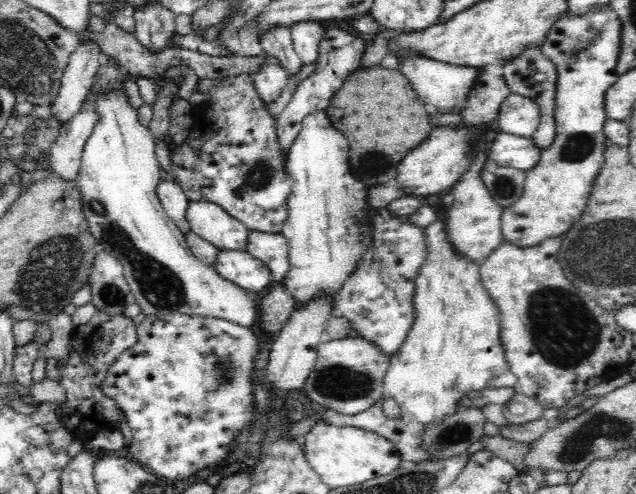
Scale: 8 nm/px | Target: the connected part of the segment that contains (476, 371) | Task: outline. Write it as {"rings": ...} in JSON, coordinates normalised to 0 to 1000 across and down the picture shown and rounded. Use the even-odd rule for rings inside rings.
{"rings":[[[687,417],[690,441],[668,462],[670,514],[667,532],[653,561],[653,591],[649,597],[654,632],[649,656],[643,666],[631,704],[616,717],[612,743],[604,761],[602,798],[599,806],[568,836],[541,840],[516,824],[505,826],[505,848],[509,856],[530,862],[553,862],[604,883],[621,901],[634,929],[649,937],[668,937],[676,931],[675,917],[660,903],[664,874],[675,860],[689,860],[700,844],[715,838],[725,826],[722,810],[744,789],[761,785],[808,785],[813,773],[800,747],[792,704],[786,688],[786,628],[775,611],[767,587],[759,579],[755,538],[731,522],[731,516],[715,508],[701,476],[701,445],[695,433],[697,417]],[[618,806],[631,828],[627,846],[610,846],[602,836],[602,814]]]}

